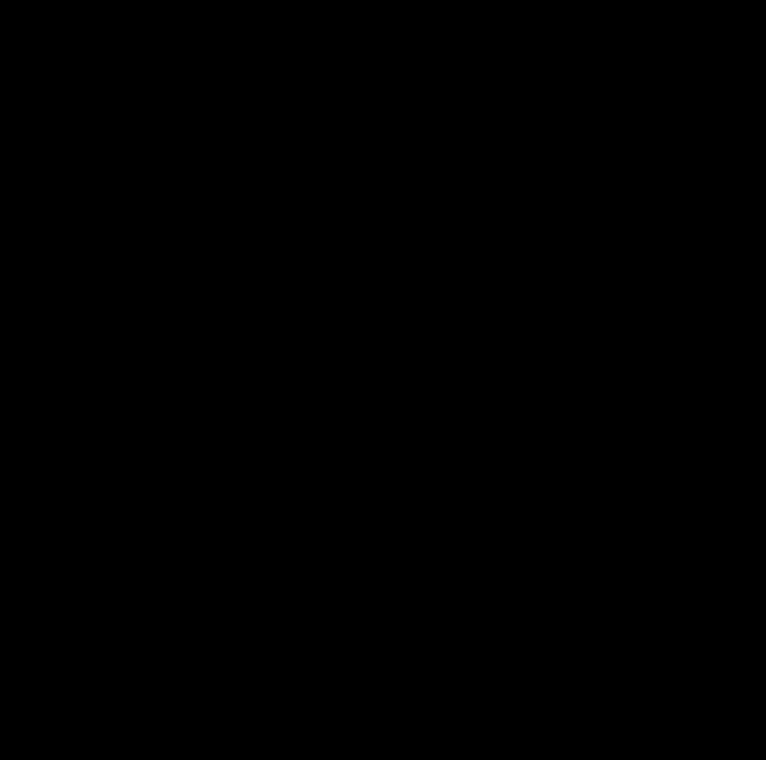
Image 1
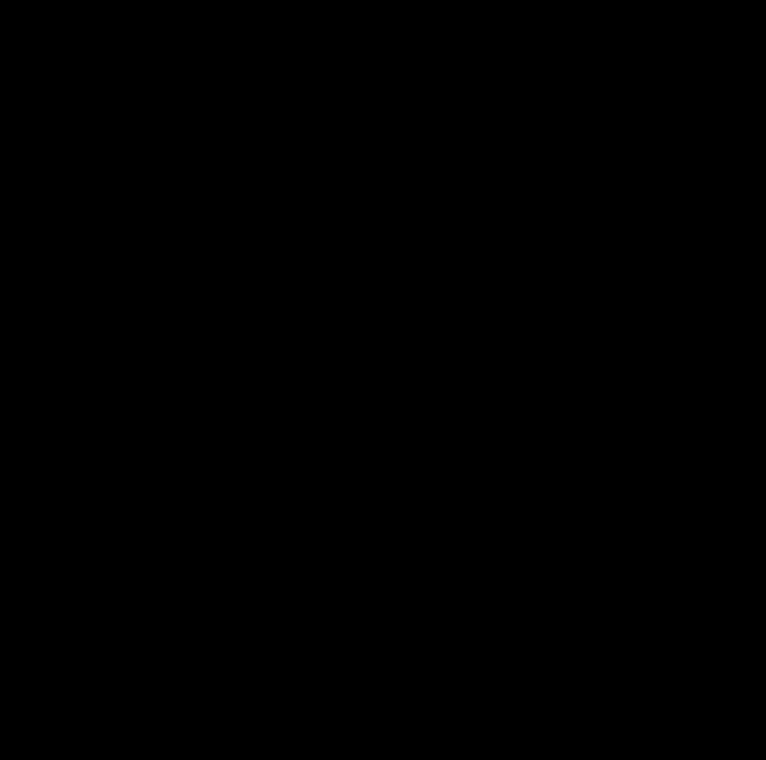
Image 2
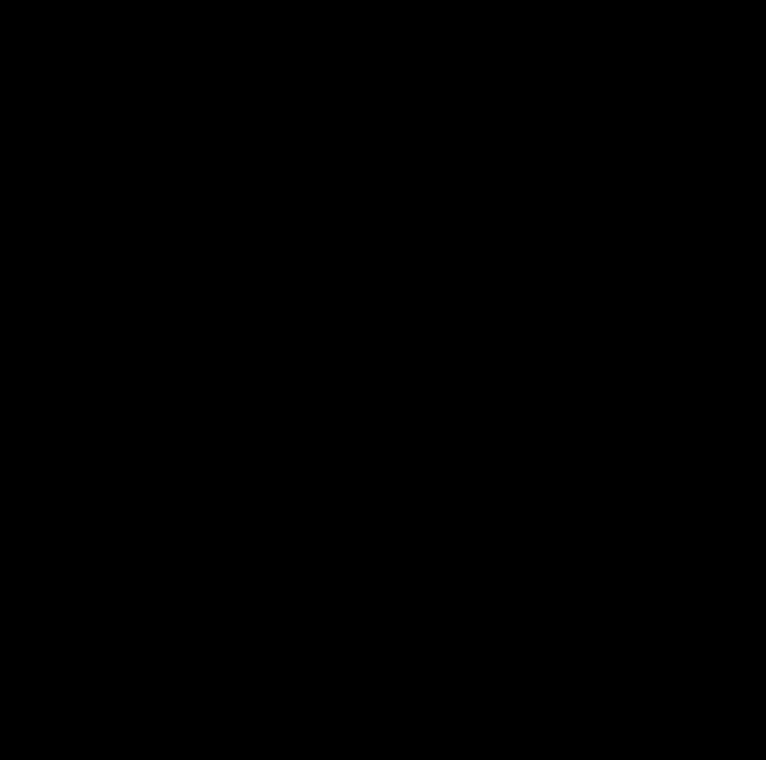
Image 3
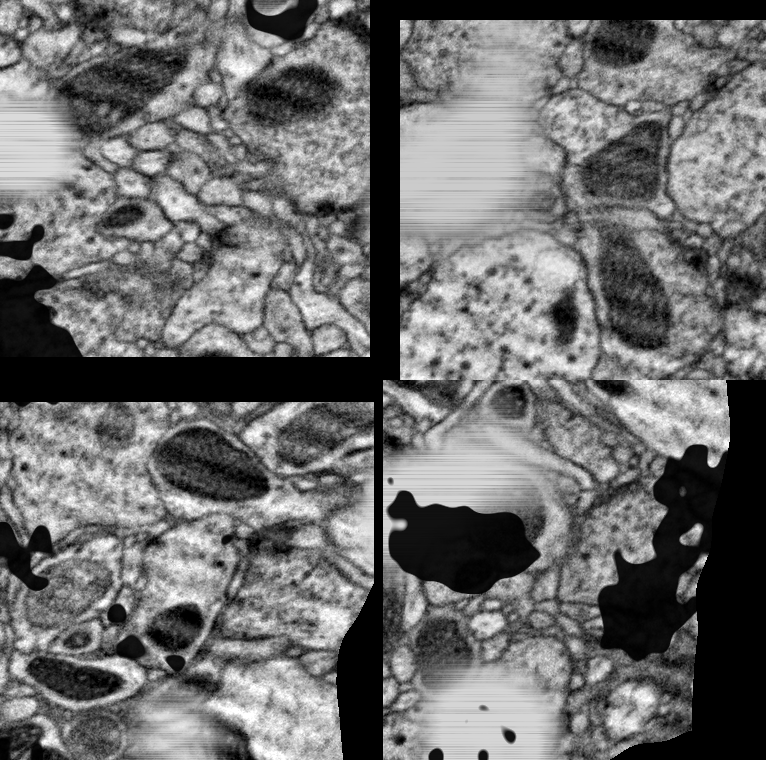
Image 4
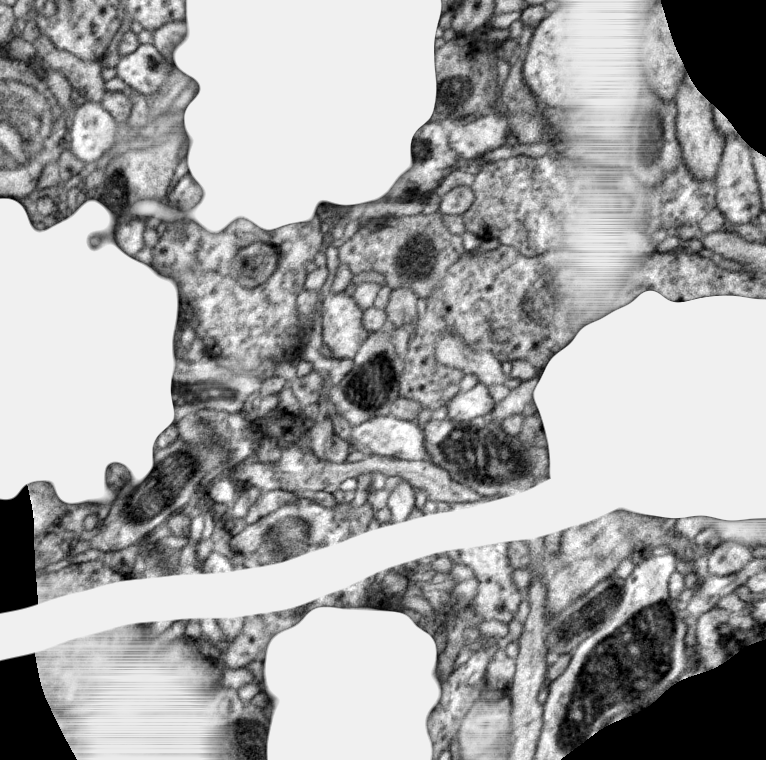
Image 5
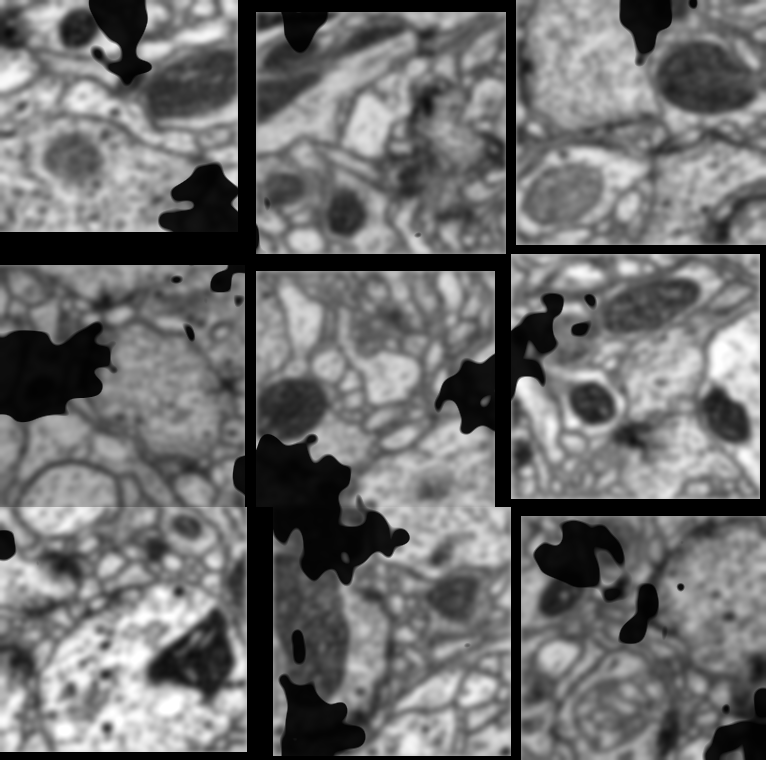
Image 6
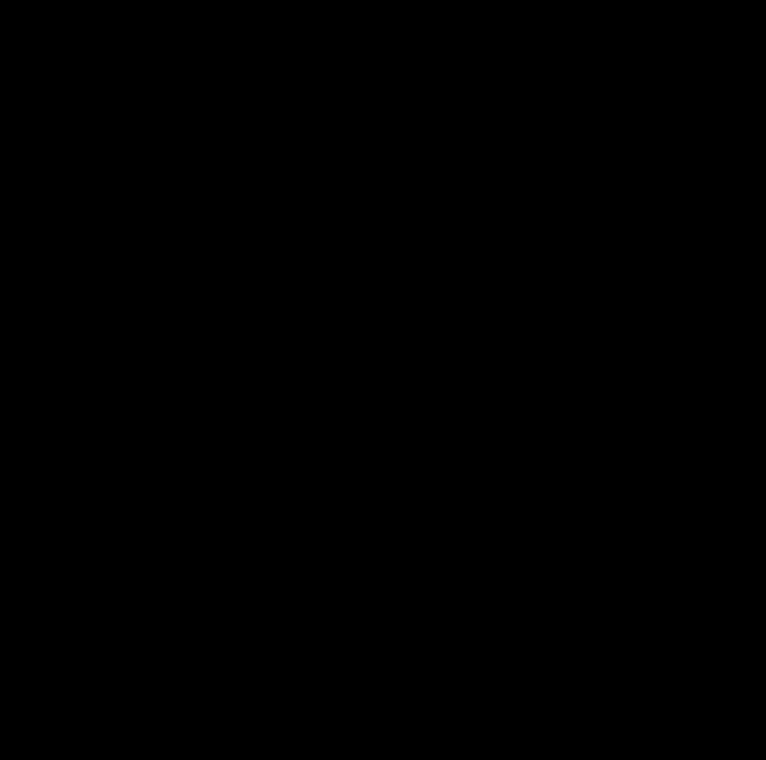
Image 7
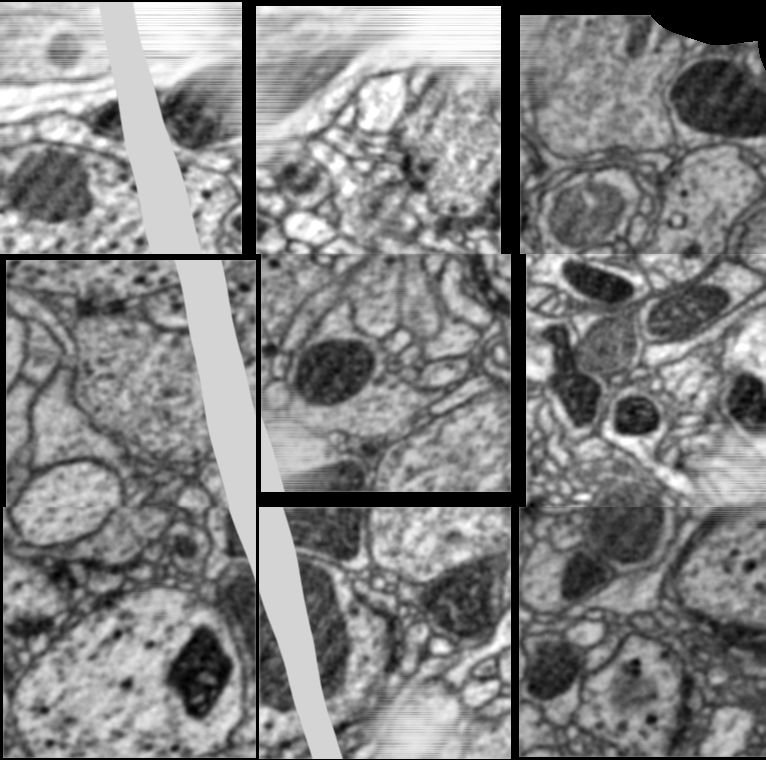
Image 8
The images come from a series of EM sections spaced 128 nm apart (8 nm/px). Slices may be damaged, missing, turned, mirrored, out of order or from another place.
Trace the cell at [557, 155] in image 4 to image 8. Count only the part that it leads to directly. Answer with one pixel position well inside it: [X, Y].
[195, 503]

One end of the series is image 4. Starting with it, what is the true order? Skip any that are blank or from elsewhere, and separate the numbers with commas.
4, 8, 6, 5

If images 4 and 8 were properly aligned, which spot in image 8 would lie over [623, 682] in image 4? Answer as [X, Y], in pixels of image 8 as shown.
[734, 698]

